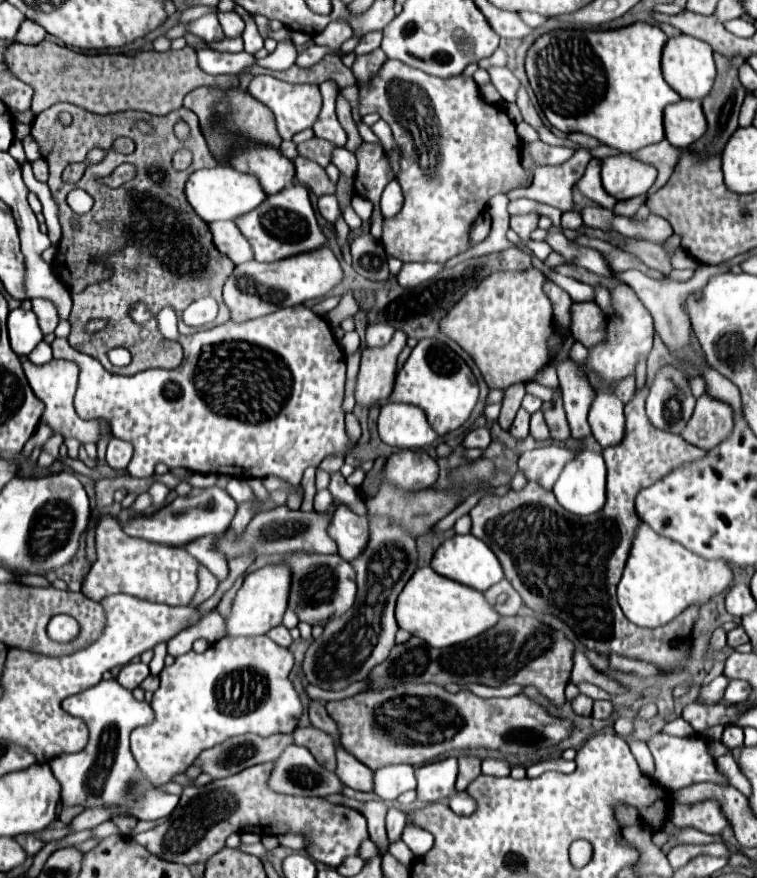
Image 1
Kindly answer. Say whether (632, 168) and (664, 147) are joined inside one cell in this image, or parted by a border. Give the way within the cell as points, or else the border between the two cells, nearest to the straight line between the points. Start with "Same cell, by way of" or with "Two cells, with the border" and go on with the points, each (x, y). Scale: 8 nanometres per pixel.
Two cells, with the border (632, 157), (634, 157), (634, 159), (638, 159), (638, 161), (649, 163), (650, 165), (656, 167), (657, 169), (656, 182), (648, 191), (648, 195)

